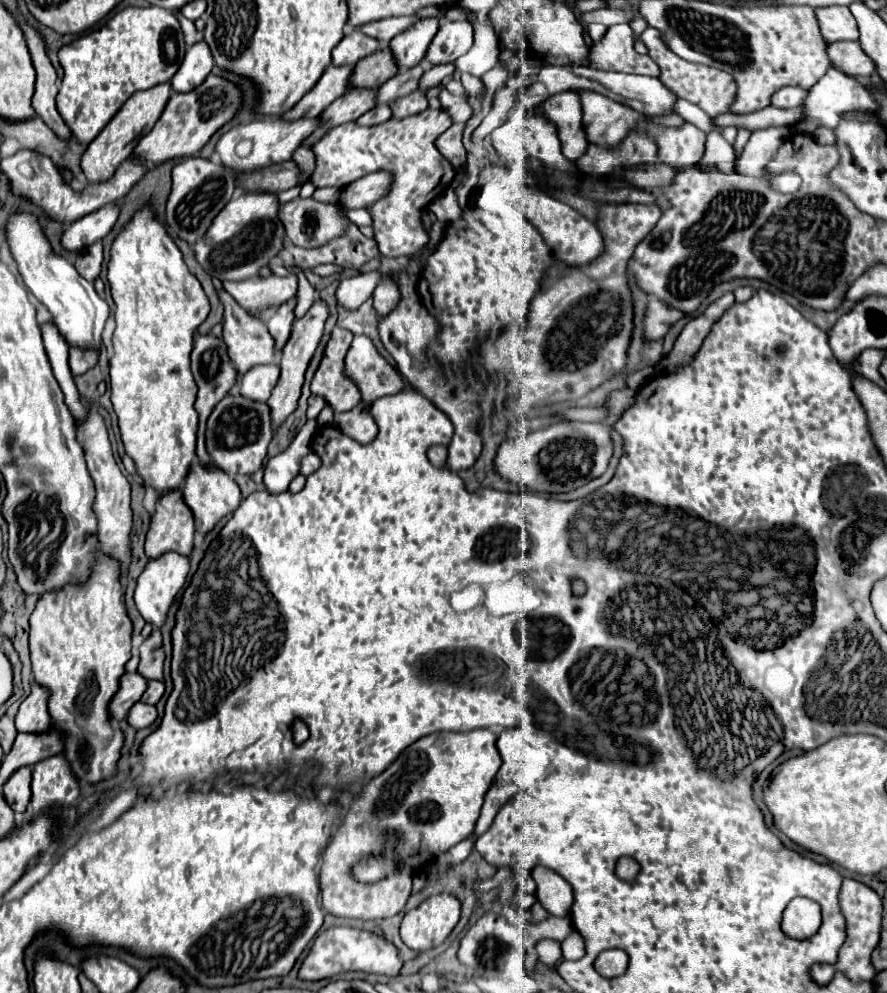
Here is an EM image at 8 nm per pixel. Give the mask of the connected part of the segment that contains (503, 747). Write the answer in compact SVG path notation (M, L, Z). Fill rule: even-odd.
M509 728L499 734L499 738L497 738L497 750L499 750L499 754L501 754L503 764L501 764L501 768L499 768L499 772L497 772L497 776L495 776L491 788L489 788L489 792L485 794L485 802L483 802L483 808L481 808L481 816L479 816L479 820L477 820L477 824L475 824L475 830L473 830L475 838L479 838L479 836L491 826L491 822L493 822L493 818L497 816L499 808L501 808L509 798L513 798L517 792L527 790L531 784L535 784L539 778L543 778L543 776L547 774L547 766L549 766L547 754L539 754L539 752L535 752L535 750L529 750L529 748L523 748L523 750L521 750L519 742L509 742Z

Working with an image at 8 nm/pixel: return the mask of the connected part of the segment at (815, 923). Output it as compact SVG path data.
M795 898L783 912L781 928L791 938L809 938L821 926L821 908L807 898Z

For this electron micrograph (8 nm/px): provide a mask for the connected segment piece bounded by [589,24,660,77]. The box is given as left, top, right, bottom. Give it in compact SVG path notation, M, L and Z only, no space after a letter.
M615 24L605 38L593 46L591 68L629 72L629 74L659 77L660 70L649 56L641 56L633 48L633 30L629 24Z

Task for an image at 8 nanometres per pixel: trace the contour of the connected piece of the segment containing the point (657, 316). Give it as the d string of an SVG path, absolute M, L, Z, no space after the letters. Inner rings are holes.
M649 296L649 298L651 300L645 314L645 336L649 340L657 340L657 338L663 338L667 334L667 328L671 328L671 324L681 320L685 312L669 308L663 300L657 300L655 296Z

